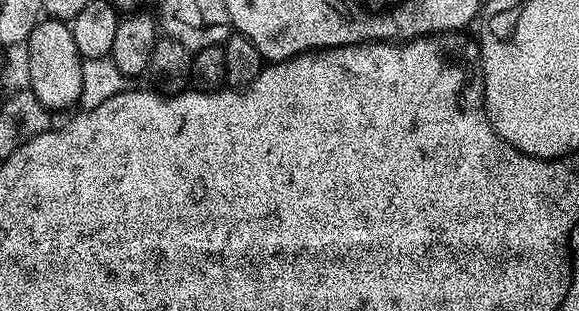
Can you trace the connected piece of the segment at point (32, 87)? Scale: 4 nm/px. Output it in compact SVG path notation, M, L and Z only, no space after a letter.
M54 18L42 19L40 24L31 30L27 41L29 48L29 84L28 91L43 102L50 110L69 108L81 99L83 90L83 61L79 46L75 46L72 27L64 20Z

